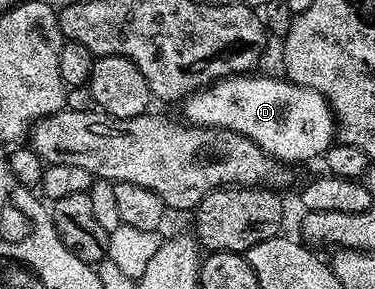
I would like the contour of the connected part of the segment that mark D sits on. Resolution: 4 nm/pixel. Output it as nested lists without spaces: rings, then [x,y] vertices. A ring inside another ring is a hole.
[[[244,74],[229,76],[208,84],[197,92],[191,93],[182,101],[182,119],[196,128],[224,128],[233,130],[261,146],[261,150],[268,156],[274,156],[280,162],[287,160],[311,160],[314,156],[322,157],[331,147],[337,136],[335,113],[325,97],[317,94],[317,90],[305,88],[301,84],[293,84],[286,78],[278,80],[275,76],[255,76]]]

